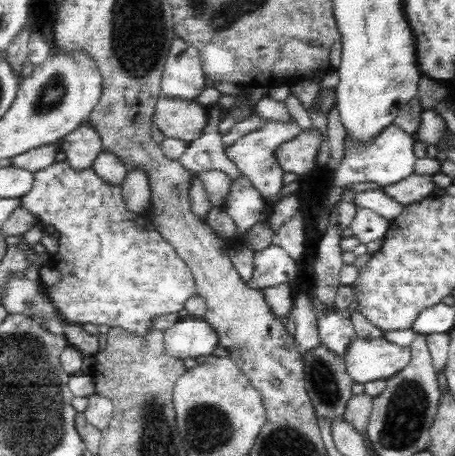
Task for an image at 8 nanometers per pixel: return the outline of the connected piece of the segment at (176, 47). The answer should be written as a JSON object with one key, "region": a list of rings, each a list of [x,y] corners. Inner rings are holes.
{"region":[[[176,36],[170,45],[161,78],[161,91],[170,99],[194,101],[206,88],[198,51]]]}

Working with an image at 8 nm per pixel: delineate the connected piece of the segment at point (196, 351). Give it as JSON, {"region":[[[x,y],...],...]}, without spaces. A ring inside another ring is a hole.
{"region":[[[178,318],[163,332],[163,343],[166,352],[180,360],[219,354],[218,333],[204,318]]]}

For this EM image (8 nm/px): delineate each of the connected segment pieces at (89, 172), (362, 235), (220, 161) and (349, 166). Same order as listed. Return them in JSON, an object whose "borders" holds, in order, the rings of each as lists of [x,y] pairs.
{"borders":[[[[54,162],[46,167],[44,170],[34,173],[33,186],[25,196],[20,198],[20,208],[28,210],[31,212],[38,220],[42,226],[54,226],[60,234],[60,250],[56,256],[51,256],[52,262],[60,272],[62,272],[62,282],[60,284],[56,283],[56,286],[50,288],[47,286],[46,292],[48,292],[48,297],[50,297],[50,302],[56,307],[58,315],[62,317],[63,322],[72,324],[106,324],[111,329],[112,327],[122,327],[134,335],[144,336],[146,334],[146,328],[152,328],[152,318],[154,316],[162,316],[162,314],[174,314],[174,312],[179,312],[185,308],[185,302],[191,296],[197,294],[197,289],[195,288],[195,278],[193,277],[192,271],[188,266],[177,256],[174,248],[168,242],[165,241],[161,233],[157,232],[154,225],[151,223],[148,215],[138,216],[129,212],[126,208],[125,201],[122,199],[122,188],[118,185],[110,185],[109,182],[104,182],[98,179],[96,173],[92,168],[83,169],[81,172],[74,168],[70,168],[70,164],[64,162]]],[[[356,206],[356,216],[350,222],[349,227],[353,231],[353,236],[360,243],[367,245],[373,240],[383,240],[384,235],[388,232],[389,224],[390,221],[377,212]]],[[[214,104],[207,112],[208,122],[202,131],[202,136],[189,143],[179,162],[192,174],[218,170],[224,172],[231,182],[237,182],[243,175],[226,155],[223,137],[218,128],[224,119],[224,110],[218,104]]],[[[393,124],[382,130],[382,134],[377,139],[370,140],[368,144],[355,144],[353,140],[344,140],[344,158],[335,170],[327,199],[320,201],[323,211],[319,212],[319,217],[316,218],[319,220],[326,207],[331,209],[338,203],[349,185],[374,182],[380,185],[380,188],[386,188],[414,175],[414,165],[418,160],[418,157],[414,156],[414,144],[414,138],[410,134]]]]}

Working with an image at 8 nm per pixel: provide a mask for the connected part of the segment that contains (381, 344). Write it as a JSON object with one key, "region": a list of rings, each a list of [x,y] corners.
{"region":[[[353,338],[343,356],[345,369],[353,382],[366,384],[400,372],[410,362],[409,347],[381,338]]]}

